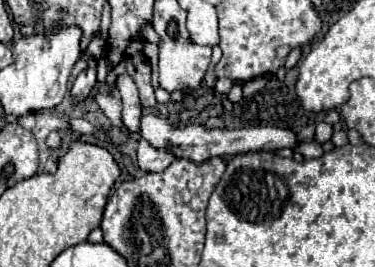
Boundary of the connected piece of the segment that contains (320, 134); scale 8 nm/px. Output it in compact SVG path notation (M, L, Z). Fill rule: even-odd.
M319 122L315 128L315 142L323 144L323 142L331 140L331 136L333 136L333 126L327 122Z

